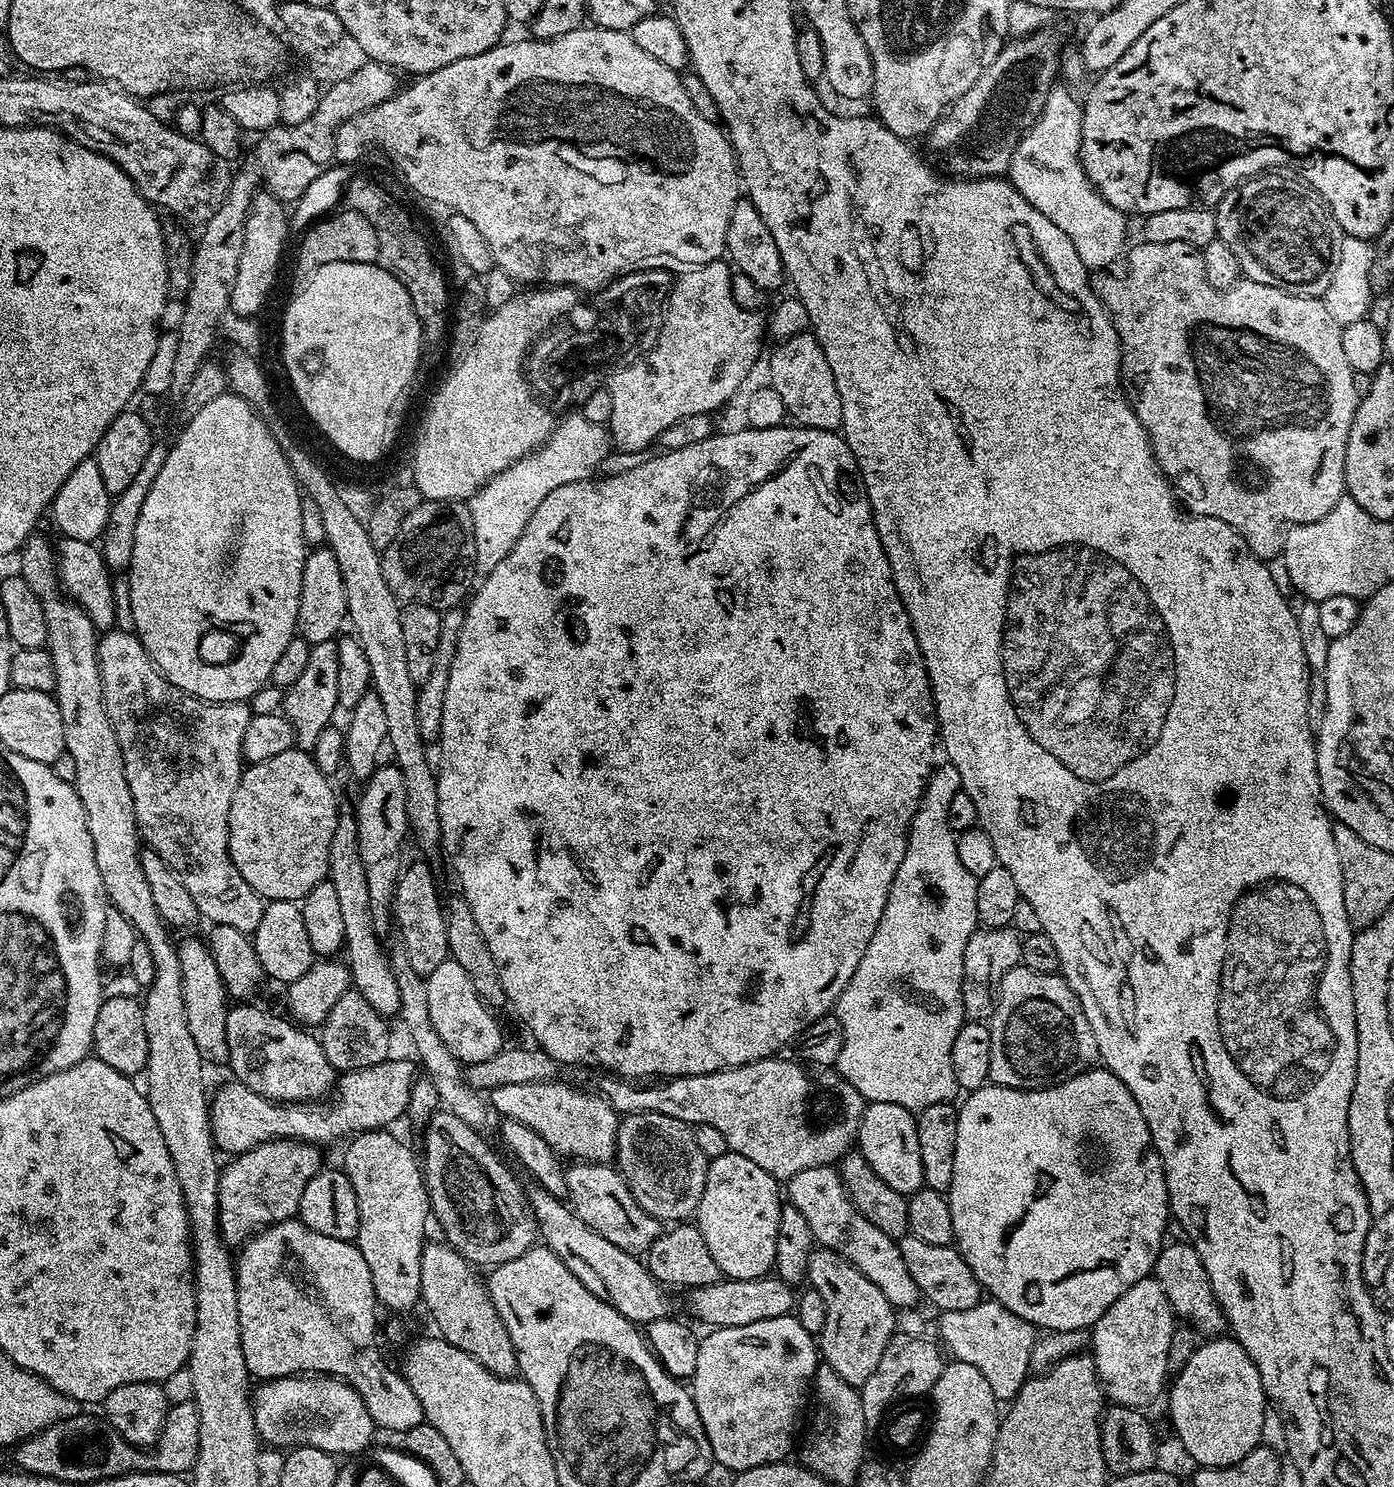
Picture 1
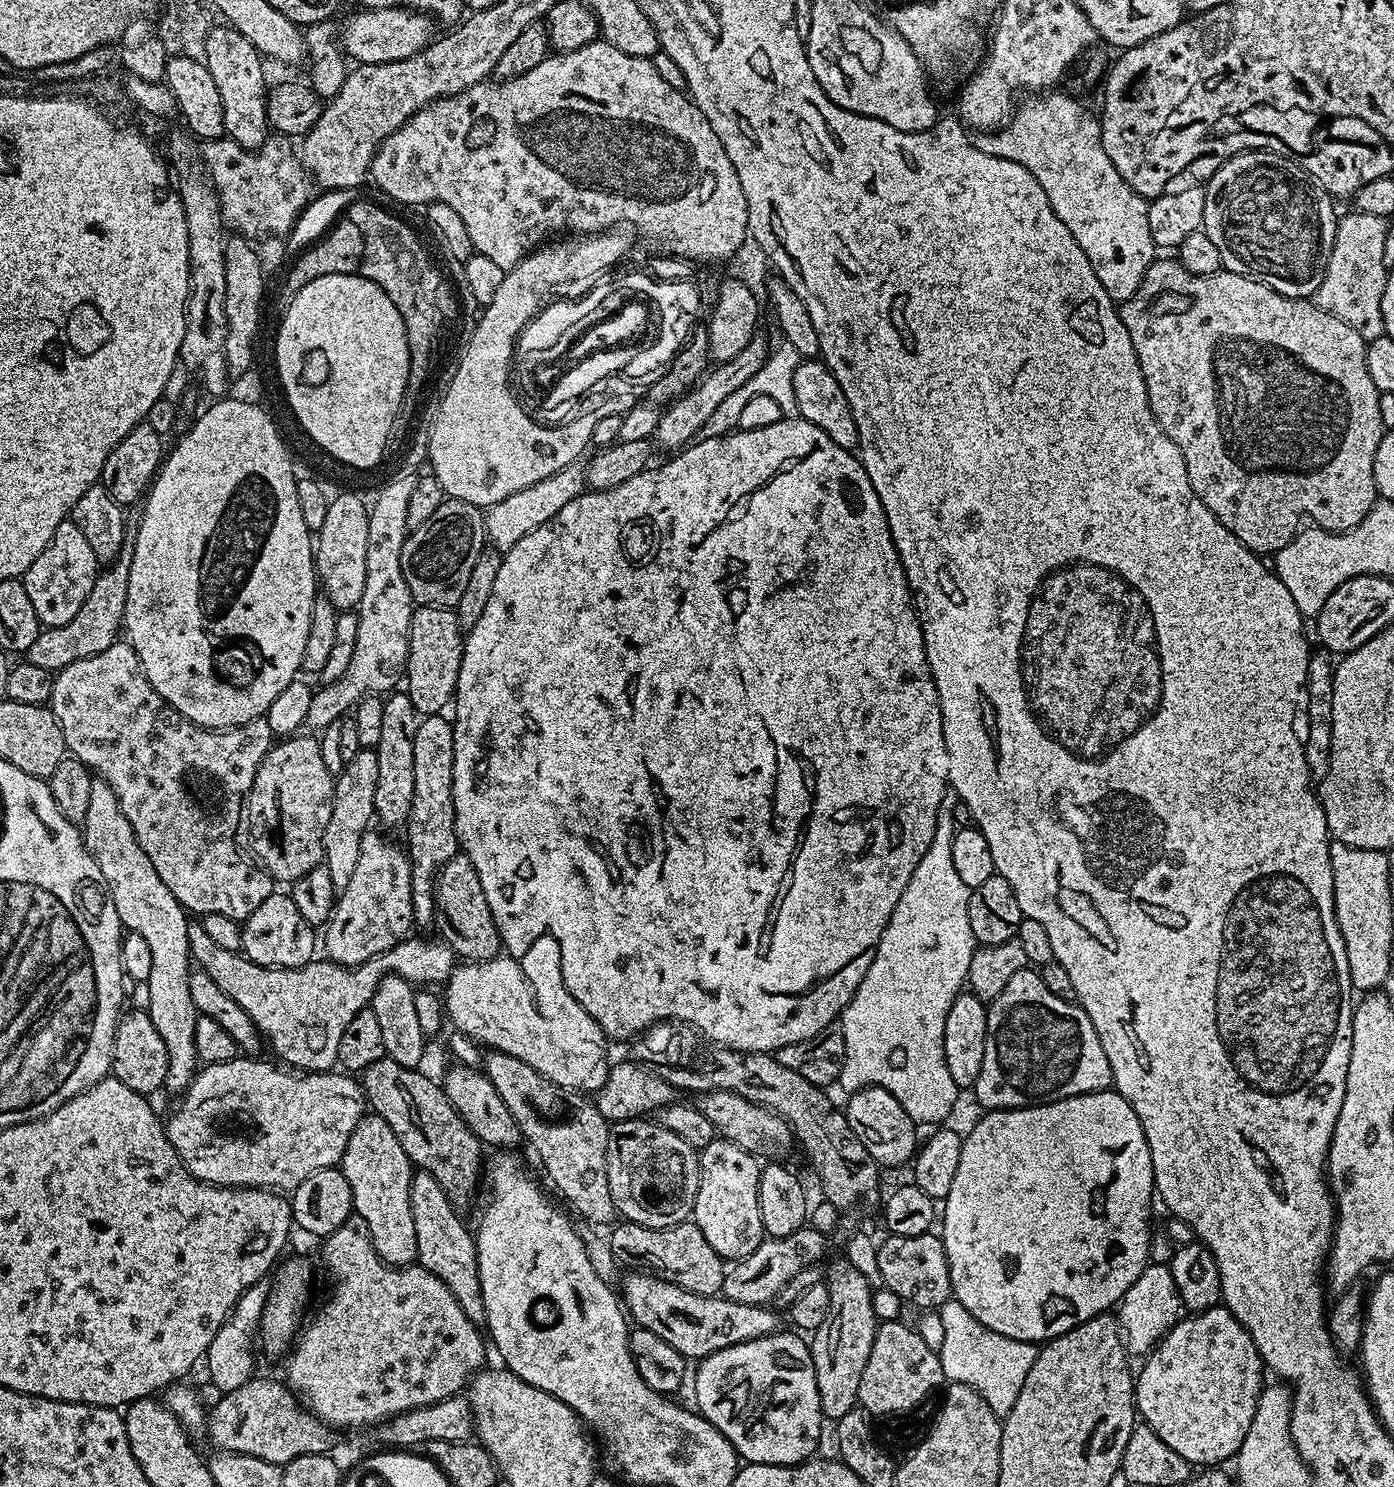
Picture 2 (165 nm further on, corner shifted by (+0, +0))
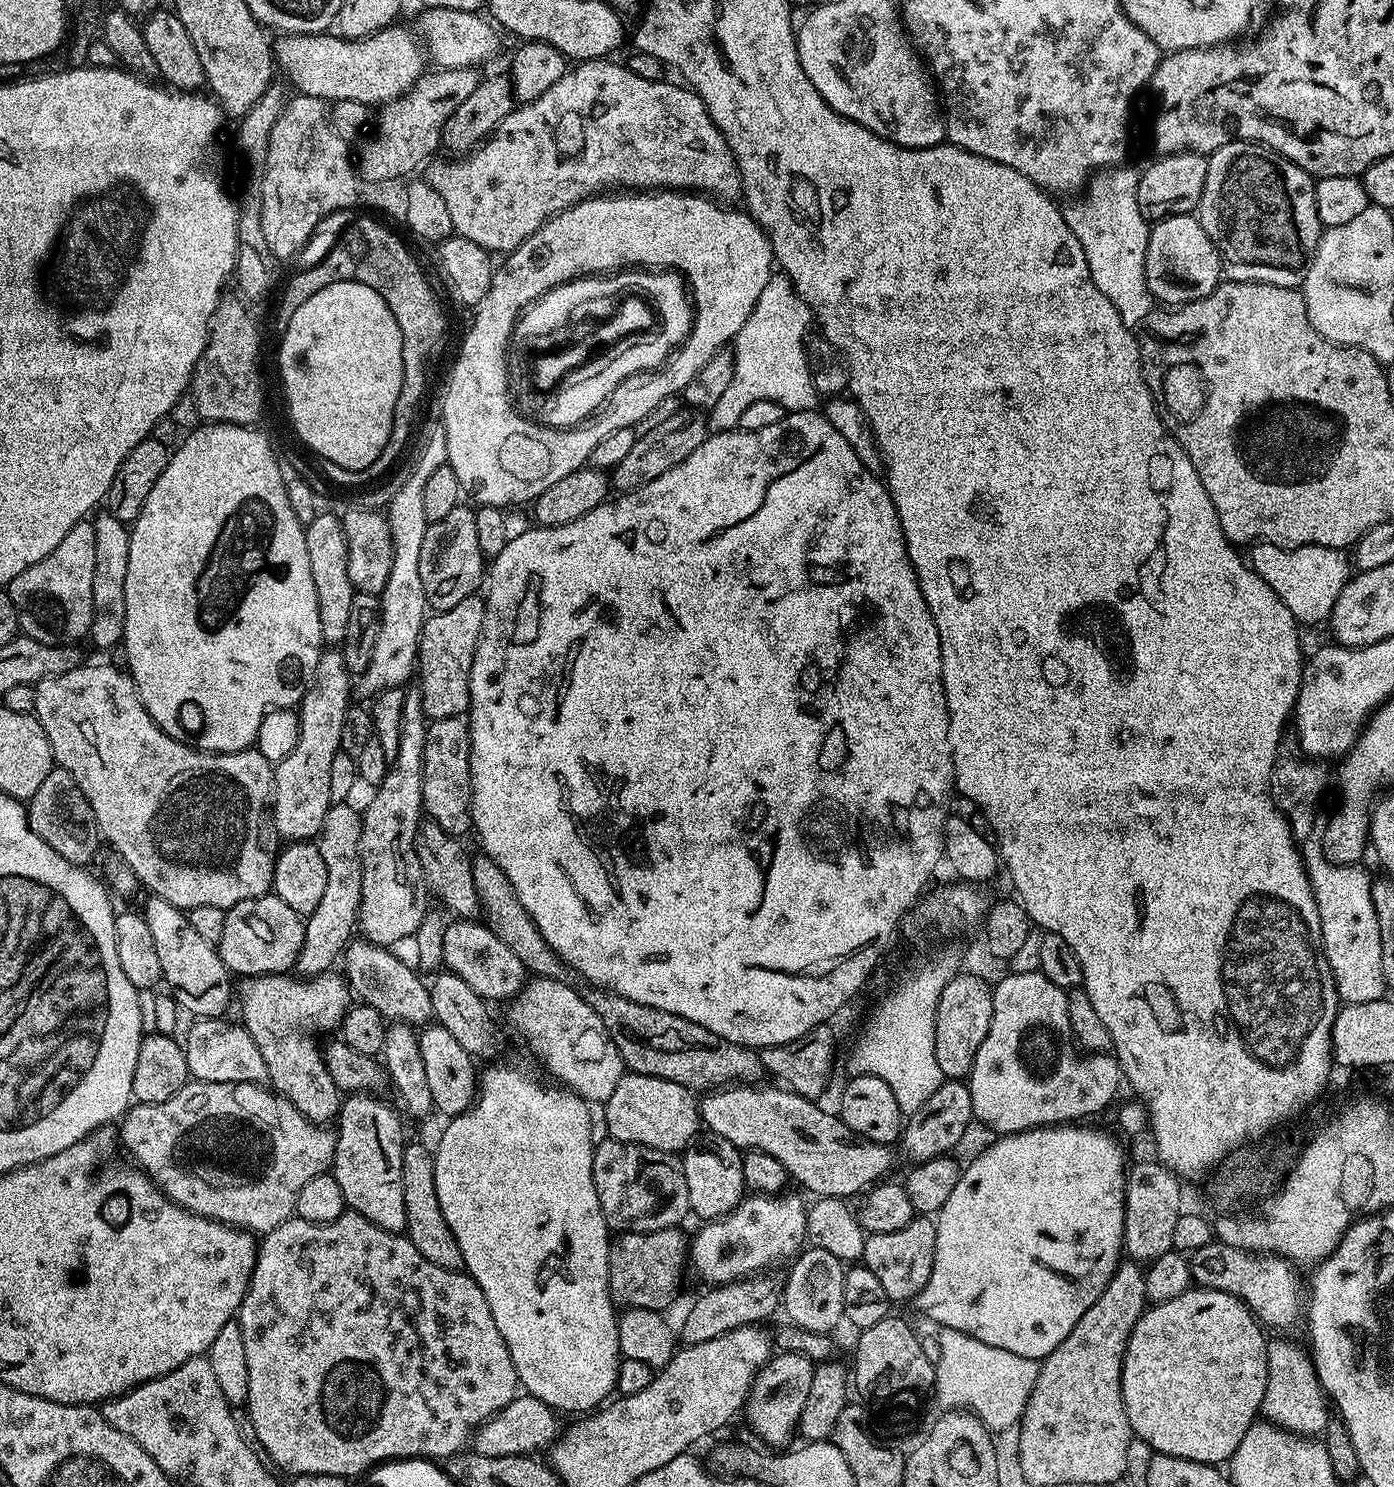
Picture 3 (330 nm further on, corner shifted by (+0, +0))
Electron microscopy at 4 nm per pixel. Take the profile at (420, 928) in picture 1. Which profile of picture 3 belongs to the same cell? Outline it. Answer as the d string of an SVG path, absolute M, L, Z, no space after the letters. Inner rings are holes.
M455 716L429 723L426 754L422 762L422 802L427 819L438 822L446 834L464 838L472 827L472 787L470 786L470 734L467 719Z

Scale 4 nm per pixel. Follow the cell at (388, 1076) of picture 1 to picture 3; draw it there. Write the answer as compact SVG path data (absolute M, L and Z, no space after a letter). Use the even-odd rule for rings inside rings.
M192 1080L166 1102L133 1103L119 1121L119 1143L124 1143L140 1171L179 1208L253 1234L269 1232L293 1219L298 1190L310 1178L331 1169L336 1133L331 1127L311 1124L285 1096L265 1088L260 1084Z

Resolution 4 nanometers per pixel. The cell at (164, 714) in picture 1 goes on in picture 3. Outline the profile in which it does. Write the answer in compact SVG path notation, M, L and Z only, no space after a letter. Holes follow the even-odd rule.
M112 662L107 664L81 663L80 667L66 674L58 674L35 684L36 721L42 726L46 738L50 742L53 761L64 768L78 782L82 794L90 802L94 810L94 818L100 827L100 835L121 856L123 865L136 875L137 881L149 889L151 895L170 902L175 908L185 910L194 906L218 906L230 909L238 902L246 902L250 898L267 896L273 891L272 879L278 855L278 833L270 815L270 793L274 779L274 764L262 756L256 746L243 748L241 752L202 752L199 748L191 748L181 740L175 740L160 729L150 718L146 706L136 693L136 683L127 671L121 670Z

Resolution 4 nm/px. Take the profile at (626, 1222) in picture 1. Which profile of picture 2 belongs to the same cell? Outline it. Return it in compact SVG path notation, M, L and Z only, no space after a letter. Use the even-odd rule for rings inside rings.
M489 1051L485 1055L482 1071L490 1078L490 1082L494 1082L494 1090L498 1090L502 1102L510 1106L510 1114L514 1114L514 1122L518 1122L521 1137L526 1144L528 1140L529 1146L536 1151L536 1156L540 1159L545 1174L552 1179L553 1186L568 1199L567 1207L577 1217L580 1215L581 1221L593 1226L608 1223L611 1225L617 1219L618 1213L614 1198L610 1198L610 1182L606 1178L606 1146L610 1122L599 1112L595 1103L579 1091L550 1082L542 1074L538 1074L534 1066L526 1066L522 1058L514 1058L514 1054Z

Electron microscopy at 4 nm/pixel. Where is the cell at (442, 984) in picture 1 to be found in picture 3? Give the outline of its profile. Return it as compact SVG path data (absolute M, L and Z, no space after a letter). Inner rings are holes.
M548 976L532 978L525 983L524 989L507 1005L508 1016L512 1024L524 1035L532 1052L552 1072L551 1076L563 1087L571 1088L576 1095L587 1100L589 1105L600 1106L614 1094L614 1086L626 1075L624 1060L618 1054L618 1046L610 1038L606 1026L602 1026L602 1018L594 1014L594 1010L584 1001L583 995L571 988L571 983L552 980Z

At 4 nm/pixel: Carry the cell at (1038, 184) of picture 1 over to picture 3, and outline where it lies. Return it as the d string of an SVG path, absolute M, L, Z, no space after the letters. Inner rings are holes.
M1112 166L1107 170L1100 170L1089 179L1082 195L1069 208L1063 209L1066 222L1070 230L1074 230L1074 238L1082 242L1082 250L1086 254L1086 262L1090 266L1090 278L1106 298L1110 298L1110 306L1118 310L1118 318L1128 328L1139 329L1145 318L1154 310L1154 301L1148 283L1146 282L1146 246L1150 221L1144 217L1142 210L1138 210L1138 182L1140 172L1137 169Z

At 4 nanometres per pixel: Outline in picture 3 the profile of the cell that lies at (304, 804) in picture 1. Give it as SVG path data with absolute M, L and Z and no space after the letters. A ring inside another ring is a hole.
M324 650L321 651L320 661L316 667L315 672L310 677L310 683L307 685L306 691L300 698L298 705L298 715L300 720L300 733L298 734L297 745L294 746L294 750L282 758L274 768L274 779L272 781L272 790L270 793L270 815L272 817L272 823L276 825L276 831L281 837L285 836L285 841L288 842L308 842L313 838L319 837L320 829L324 826L324 819L328 813L329 808L332 807L334 801L330 798L330 766L334 763L334 754L340 752L340 743L342 742L342 721L346 718L346 710L350 706L350 701L353 692L354 696L354 680L348 671L346 662L344 661L344 653L340 650Z

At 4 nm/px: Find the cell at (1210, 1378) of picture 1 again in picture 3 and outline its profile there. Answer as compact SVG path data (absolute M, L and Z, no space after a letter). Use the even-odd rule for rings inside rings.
M1199 1286L1189 1287L1187 1292L1178 1294L1178 1298L1170 1298L1161 1304L1145 1307L1144 1313L1138 1318L1134 1330L1130 1334L1130 1342L1126 1346L1124 1365L1122 1366L1122 1398L1126 1418L1130 1422L1133 1433L1140 1436L1152 1447L1153 1453L1161 1456L1177 1456L1203 1464L1223 1465L1231 1460L1234 1450L1238 1450L1238 1442L1242 1442L1242 1434L1257 1423L1261 1415L1260 1403L1266 1394L1266 1378L1268 1377L1268 1340L1264 1336L1265 1329L1251 1310L1237 1296L1226 1294L1222 1290L1210 1290Z

